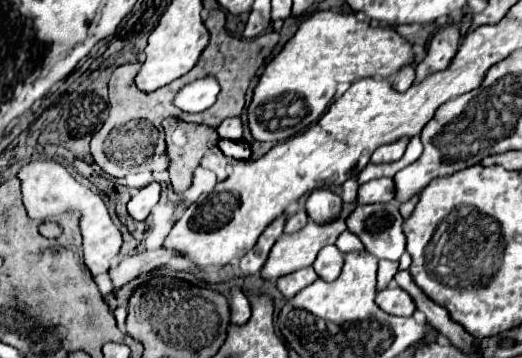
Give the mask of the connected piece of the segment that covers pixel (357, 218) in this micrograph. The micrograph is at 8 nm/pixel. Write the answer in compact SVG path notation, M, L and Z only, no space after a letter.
M391 200L389 204L367 204L367 206L359 204L347 218L347 228L363 242L365 252L385 260L399 260L401 254L405 252L405 236L401 226L403 226L403 218L399 214L397 200Z

